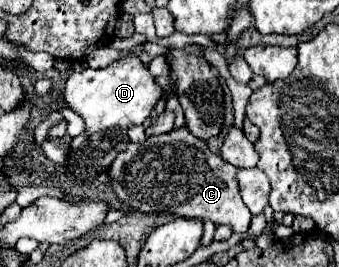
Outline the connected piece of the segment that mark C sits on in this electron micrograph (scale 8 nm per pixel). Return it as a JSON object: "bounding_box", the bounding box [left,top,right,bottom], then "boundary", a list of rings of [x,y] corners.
{"bounding_box":[109,127,251,233],"boundary":[[[187,127],[165,135],[151,135],[143,143],[129,143],[125,151],[121,151],[113,165],[109,167],[111,187],[117,197],[133,211],[141,213],[171,213],[177,217],[199,217],[211,219],[215,225],[229,225],[235,233],[247,231],[251,225],[251,211],[243,203],[239,195],[239,187],[235,183],[235,167],[225,163],[219,153],[211,153],[209,145],[197,137],[193,137]]]}

